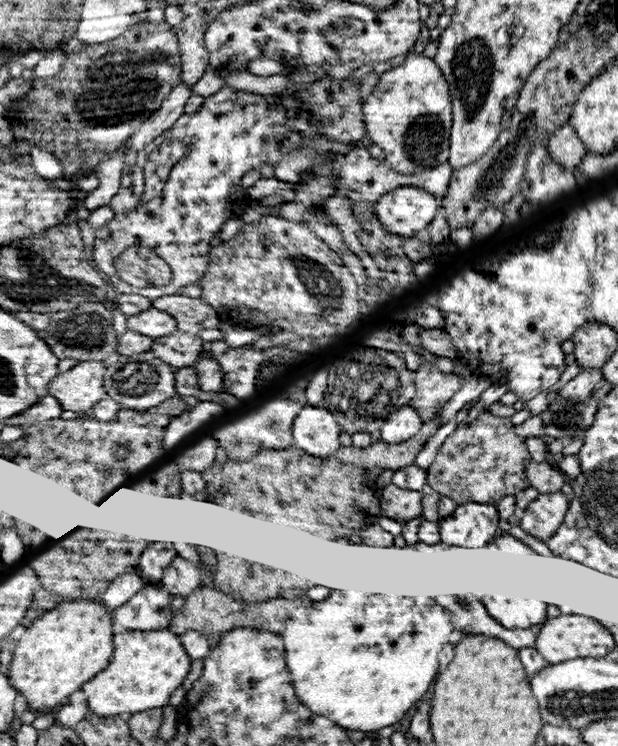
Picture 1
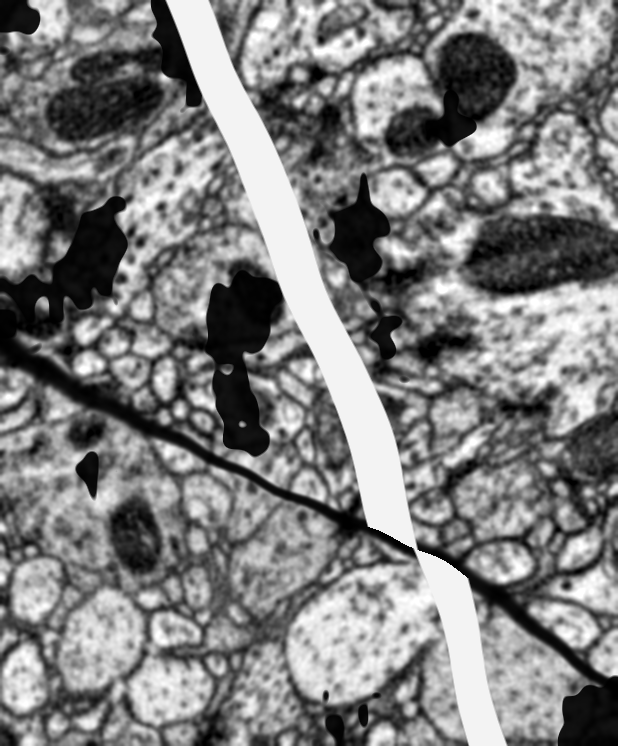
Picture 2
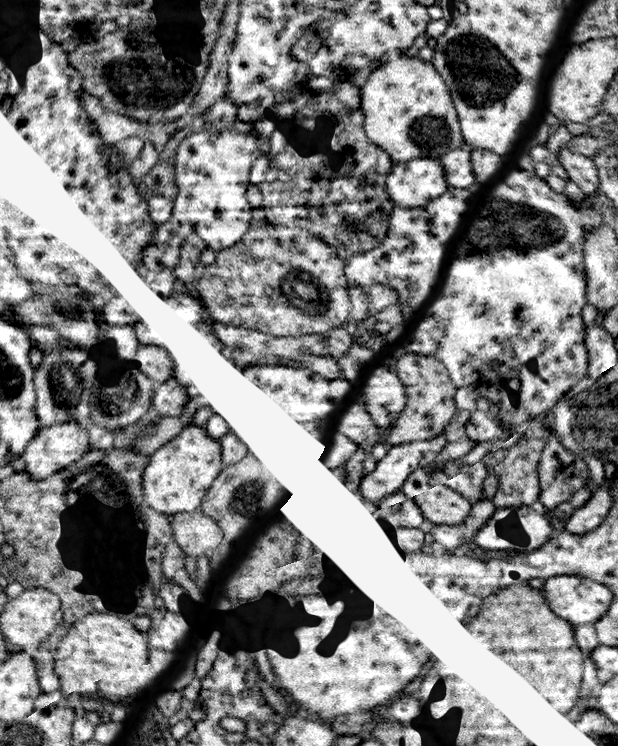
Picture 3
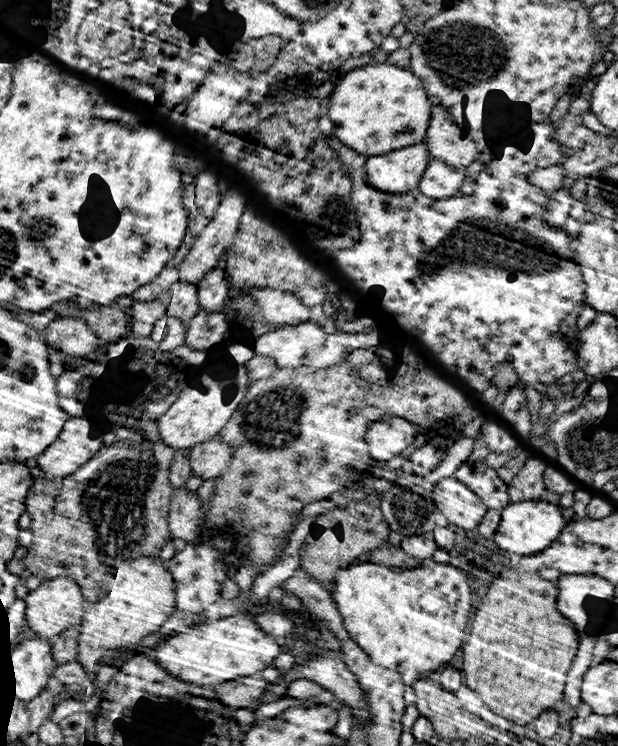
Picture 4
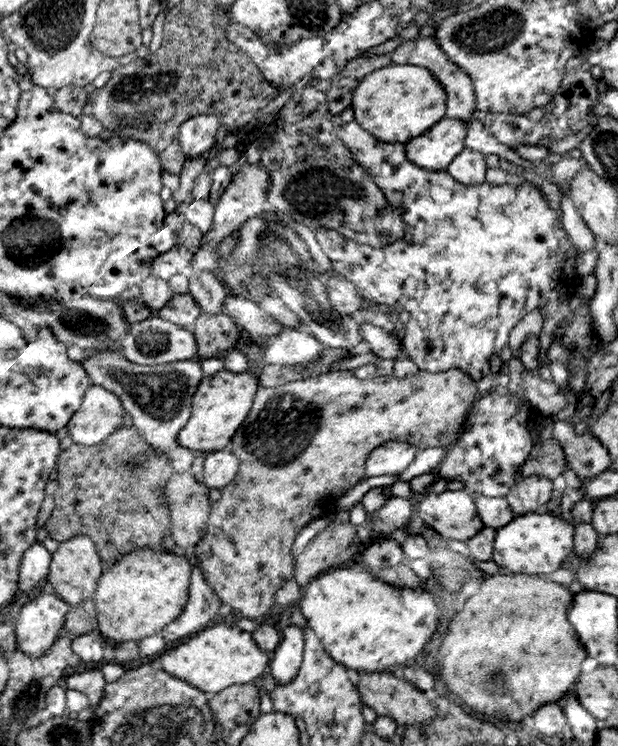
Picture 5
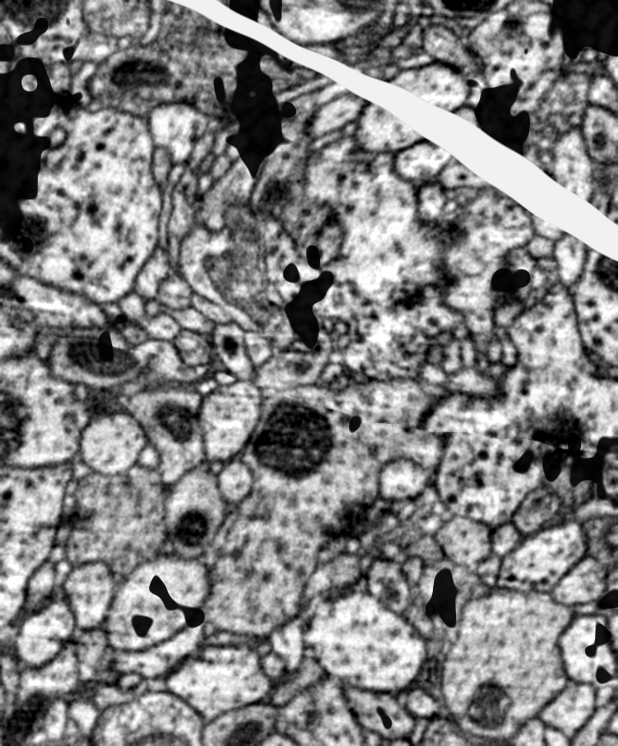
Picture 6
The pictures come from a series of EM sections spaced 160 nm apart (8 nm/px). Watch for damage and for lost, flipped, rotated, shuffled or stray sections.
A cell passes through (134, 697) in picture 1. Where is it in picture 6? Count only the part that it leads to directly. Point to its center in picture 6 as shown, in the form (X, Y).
(216, 681)

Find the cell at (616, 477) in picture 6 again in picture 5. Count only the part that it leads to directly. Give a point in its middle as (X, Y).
(588, 459)

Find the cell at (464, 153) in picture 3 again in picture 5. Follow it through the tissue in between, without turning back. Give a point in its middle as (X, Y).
(469, 167)

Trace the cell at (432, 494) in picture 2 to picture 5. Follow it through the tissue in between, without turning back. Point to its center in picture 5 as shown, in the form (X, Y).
(496, 512)

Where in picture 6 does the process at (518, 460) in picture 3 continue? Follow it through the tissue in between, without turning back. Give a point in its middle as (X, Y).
(541, 505)

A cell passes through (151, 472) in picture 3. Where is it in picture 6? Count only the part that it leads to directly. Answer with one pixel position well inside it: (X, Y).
(231, 413)

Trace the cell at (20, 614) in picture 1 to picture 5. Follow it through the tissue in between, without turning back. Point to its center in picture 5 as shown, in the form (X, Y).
(73, 572)

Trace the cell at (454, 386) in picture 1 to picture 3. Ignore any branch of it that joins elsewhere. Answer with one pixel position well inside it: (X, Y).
(430, 392)

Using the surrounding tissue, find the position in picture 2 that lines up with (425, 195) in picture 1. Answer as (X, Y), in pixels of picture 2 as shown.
(408, 186)

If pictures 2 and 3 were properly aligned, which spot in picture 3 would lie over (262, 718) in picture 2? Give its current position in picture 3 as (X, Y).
(233, 699)

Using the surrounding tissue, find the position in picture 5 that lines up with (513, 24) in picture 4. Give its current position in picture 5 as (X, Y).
(523, 1)

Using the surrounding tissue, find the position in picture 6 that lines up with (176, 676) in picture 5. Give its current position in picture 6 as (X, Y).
(169, 700)

